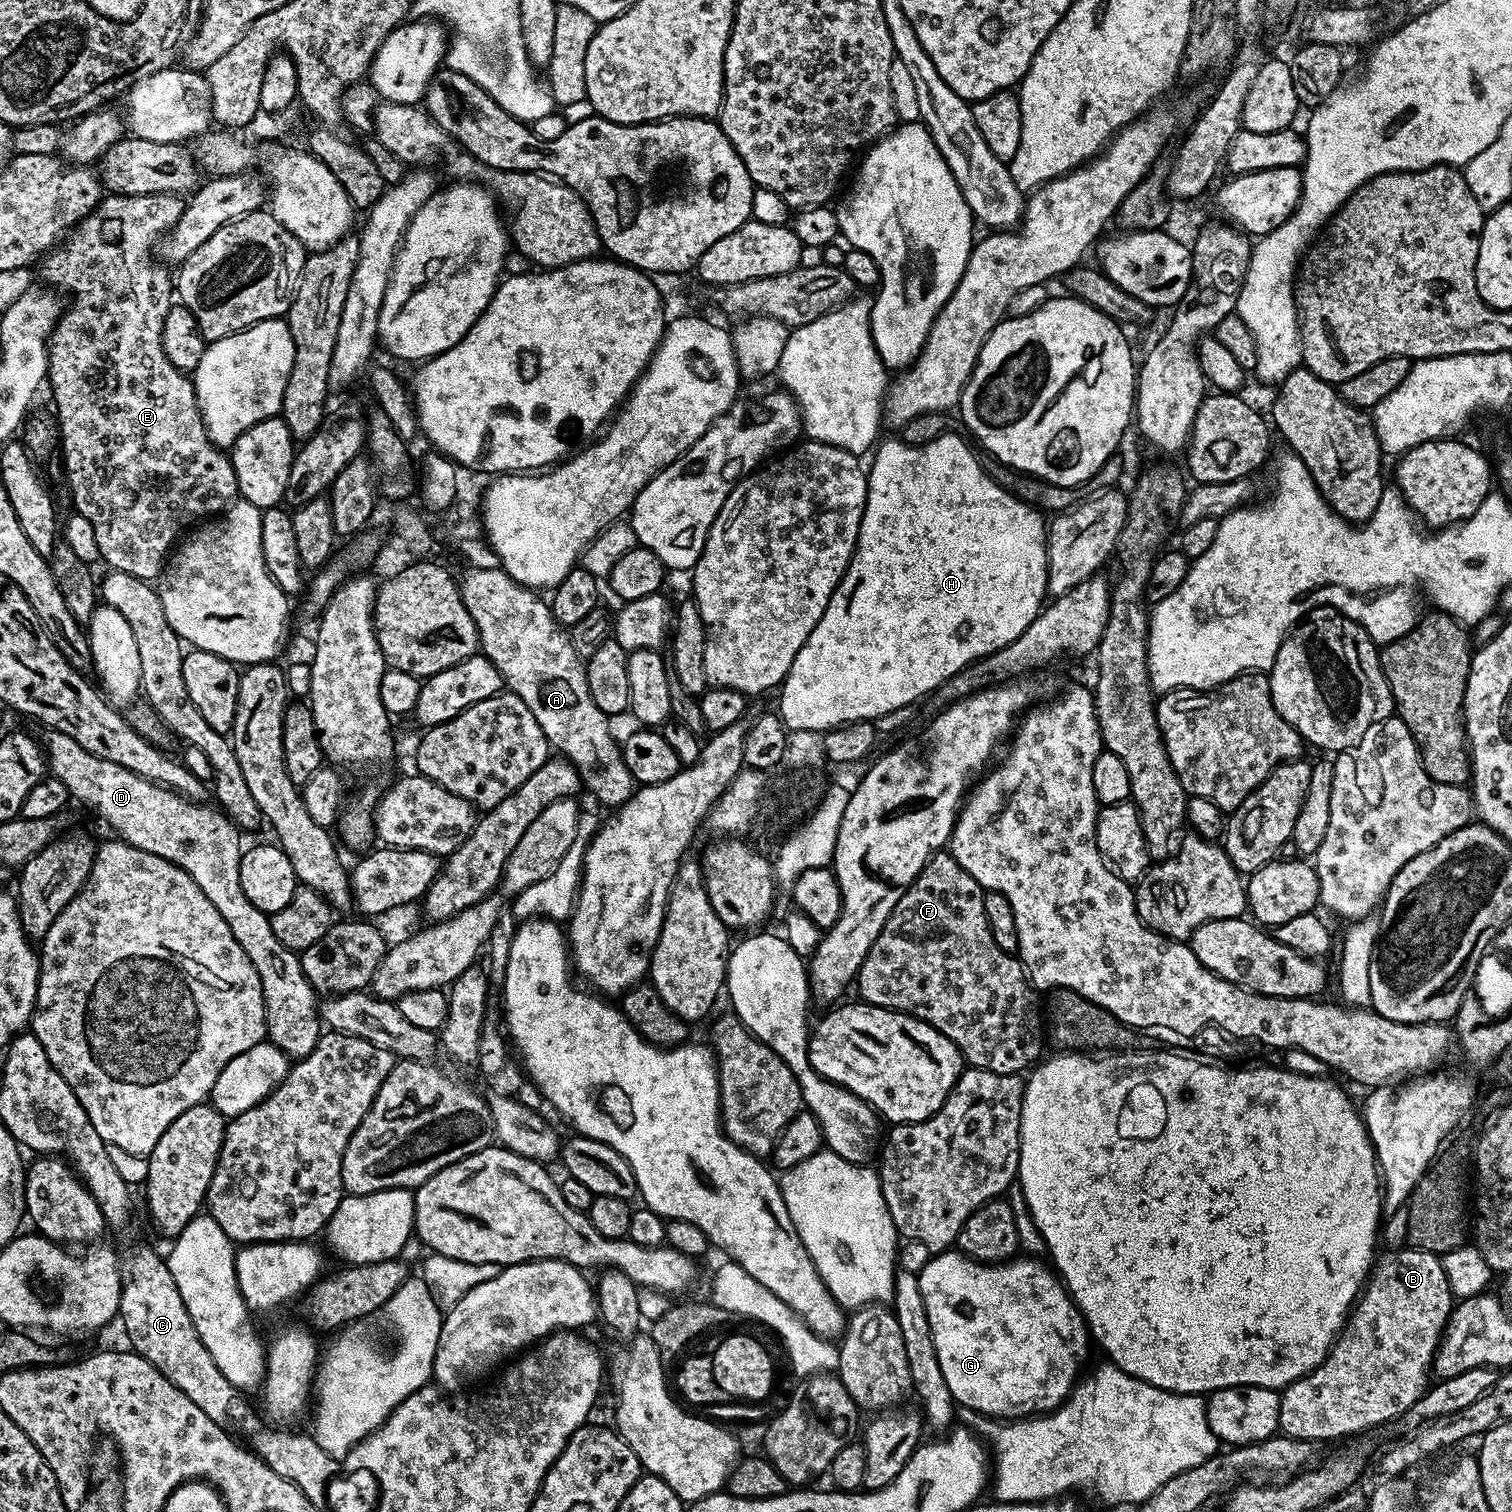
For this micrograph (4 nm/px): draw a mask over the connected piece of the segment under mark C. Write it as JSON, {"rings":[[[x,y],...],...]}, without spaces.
{"rings":[[[128,1244],[119,1253],[120,1261],[120,1310],[119,1323],[124,1323],[124,1332],[128,1335],[131,1351],[137,1352],[146,1362],[150,1362],[162,1375],[194,1406],[205,1412],[206,1418],[221,1426],[228,1426],[233,1420],[240,1424],[244,1432],[256,1432],[252,1436],[251,1451],[282,1478],[286,1478],[314,1506],[323,1509],[328,1485],[337,1475],[338,1462],[318,1446],[311,1435],[299,1436],[296,1432],[283,1432],[283,1427],[268,1426],[260,1428],[254,1417],[248,1416],[248,1404],[243,1400],[241,1389],[230,1386],[222,1375],[222,1370],[214,1366],[214,1358],[210,1358],[210,1350],[202,1346],[198,1338],[198,1330],[194,1330],[194,1322],[190,1322],[190,1314],[186,1310],[186,1302],[182,1302],[182,1294],[178,1294],[178,1286],[174,1282],[174,1274],[170,1274],[167,1259],[159,1256],[148,1244]]]}

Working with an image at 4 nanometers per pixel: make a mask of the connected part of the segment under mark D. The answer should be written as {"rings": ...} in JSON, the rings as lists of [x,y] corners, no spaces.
{"rings":[[[49,731],[48,744],[46,740],[46,764],[51,775],[66,786],[69,797],[73,801],[81,800],[88,808],[93,808],[110,827],[115,835],[124,843],[146,850],[150,854],[158,854],[158,858],[166,858],[170,863],[177,864],[194,882],[198,882],[198,890],[214,902],[214,910],[226,918],[226,926],[230,926],[230,934],[246,950],[246,958],[258,970],[258,982],[262,982],[262,998],[264,999],[264,1026],[267,1039],[275,1048],[282,1049],[289,1058],[303,1058],[309,1056],[318,1046],[322,1035],[322,1021],[318,1007],[318,993],[310,986],[306,974],[300,965],[300,957],[297,953],[290,951],[282,942],[278,942],[277,936],[272,929],[272,921],[269,913],[258,910],[250,898],[242,890],[242,878],[240,877],[240,848],[241,829],[217,807],[211,803],[199,800],[188,800],[178,792],[171,792],[169,788],[163,788],[160,784],[150,782],[130,770],[126,766],[118,766],[118,762],[106,762],[90,750],[82,750],[70,734]]]}

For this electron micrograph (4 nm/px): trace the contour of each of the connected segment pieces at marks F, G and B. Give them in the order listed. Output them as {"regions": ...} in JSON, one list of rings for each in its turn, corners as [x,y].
{"regions":[[[[944,850],[937,852],[928,859],[928,863],[916,875],[916,879],[904,889],[902,898],[894,906],[886,926],[882,926],[882,934],[878,934],[878,938],[874,938],[874,946],[870,946],[870,954],[866,954],[860,971],[856,974],[854,984],[855,987],[860,987],[859,999],[863,1003],[873,1004],[879,1008],[891,1008],[893,1012],[904,1012],[907,1016],[926,1022],[930,1026],[934,1026],[934,1030],[946,1034],[946,1038],[950,1038],[950,1042],[954,1042],[954,1046],[958,1046],[961,1056],[971,1067],[985,1068],[994,1074],[1014,1076],[1023,1073],[1024,1067],[1027,1069],[1033,1062],[1041,1059],[1042,1000],[1037,989],[1032,987],[1032,981],[1028,979],[1028,973],[1024,971],[1024,966],[1019,959],[1011,952],[1002,951],[998,942],[994,942],[994,938],[990,934],[990,926],[986,922],[984,893],[985,889],[980,887],[980,883],[974,878],[970,878],[970,874],[966,874],[966,870],[962,870],[960,863],[951,854]]],[[[945,1250],[935,1253],[928,1259],[932,1260],[926,1261],[924,1269],[919,1269],[918,1272],[922,1302],[926,1306],[926,1314],[938,1354],[938,1366],[942,1366],[946,1386],[950,1386],[950,1394],[957,1405],[993,1418],[1027,1418],[1033,1414],[1047,1414],[1053,1408],[1059,1408],[1081,1379],[1080,1367],[1088,1356],[1088,1344],[1090,1345],[1088,1324],[1084,1321],[1084,1316],[1076,1303],[1072,1301],[1072,1297],[1068,1295],[1068,1289],[1064,1287],[1059,1275],[1047,1263],[1044,1265],[1042,1262],[1044,1260],[1040,1258],[1022,1258],[1024,1260],[1013,1258],[998,1264],[982,1264],[979,1260],[970,1259],[959,1250]]],[[[1404,1246],[1401,1252],[1388,1252],[1379,1257],[1373,1263],[1371,1273],[1350,1312],[1350,1318],[1345,1319],[1343,1328],[1340,1329],[1340,1335],[1336,1337],[1336,1341],[1332,1344],[1332,1349],[1328,1351],[1328,1356],[1324,1361],[1316,1367],[1312,1372],[1307,1372],[1302,1378],[1298,1378],[1293,1384],[1289,1384],[1287,1388],[1280,1392],[1280,1427],[1279,1431],[1285,1436],[1292,1436],[1295,1440],[1315,1440],[1317,1442],[1325,1442],[1324,1440],[1336,1440],[1339,1436],[1348,1436],[1344,1438],[1352,1438],[1355,1432],[1364,1432],[1367,1428],[1376,1428],[1379,1424],[1395,1422],[1406,1411],[1410,1410],[1410,1406],[1414,1406],[1414,1402],[1418,1402],[1418,1398],[1422,1398],[1424,1393],[1430,1387],[1430,1379],[1428,1380],[1428,1372],[1433,1371],[1434,1357],[1436,1347],[1440,1345],[1440,1340],[1444,1336],[1444,1329],[1448,1326],[1448,1319],[1452,1316],[1454,1307],[1454,1297],[1450,1290],[1450,1282],[1446,1278],[1446,1270],[1444,1269],[1443,1259],[1434,1252],[1417,1252],[1411,1246]]]]}

